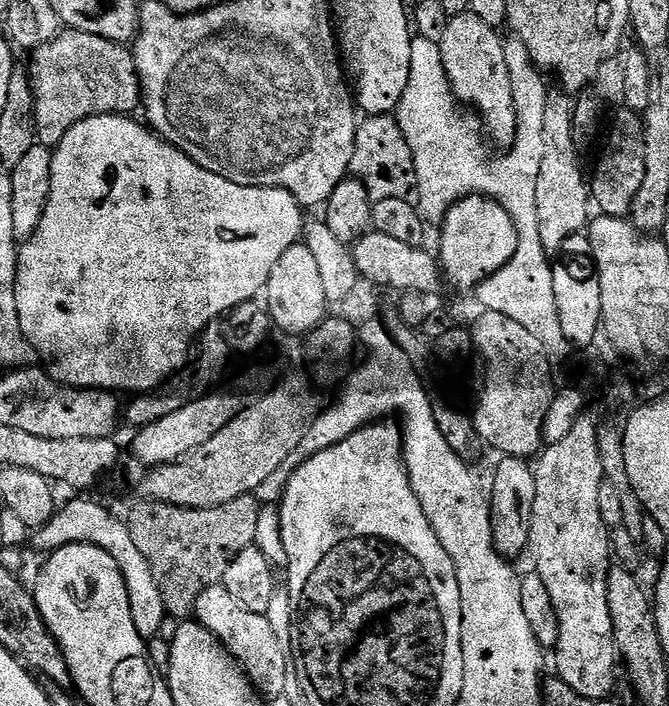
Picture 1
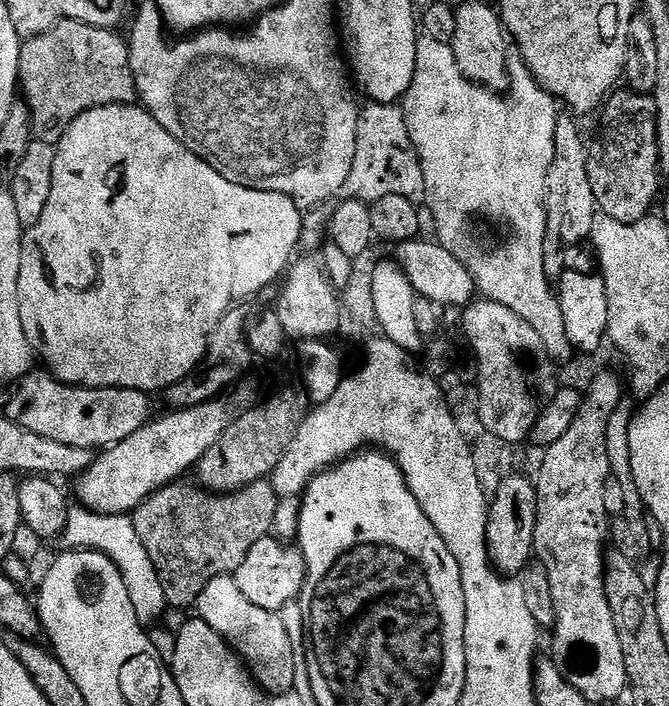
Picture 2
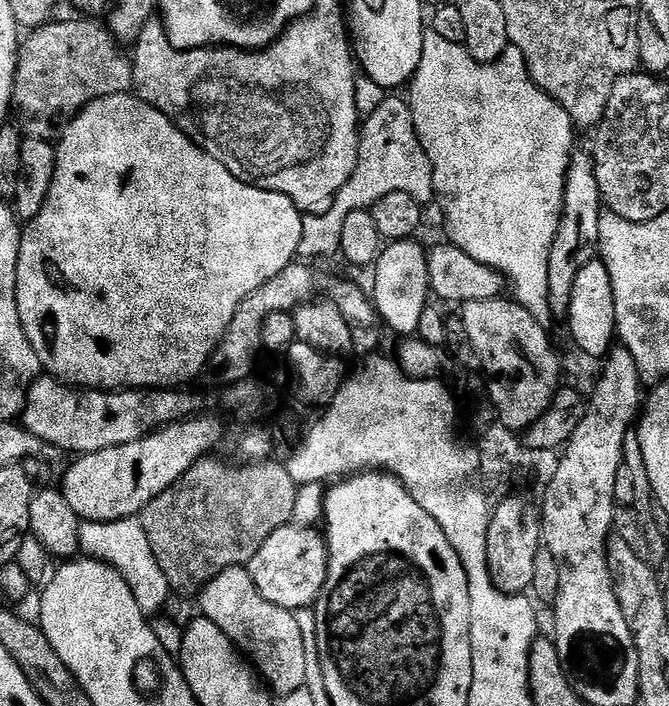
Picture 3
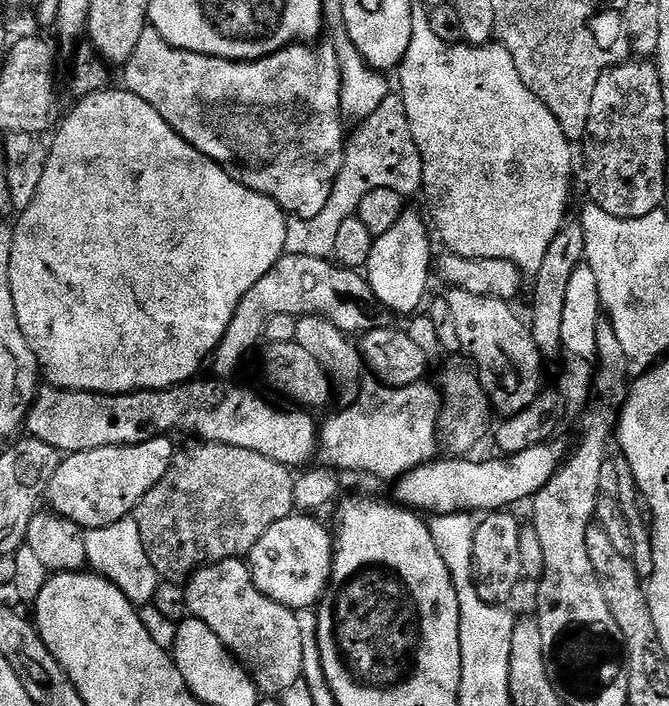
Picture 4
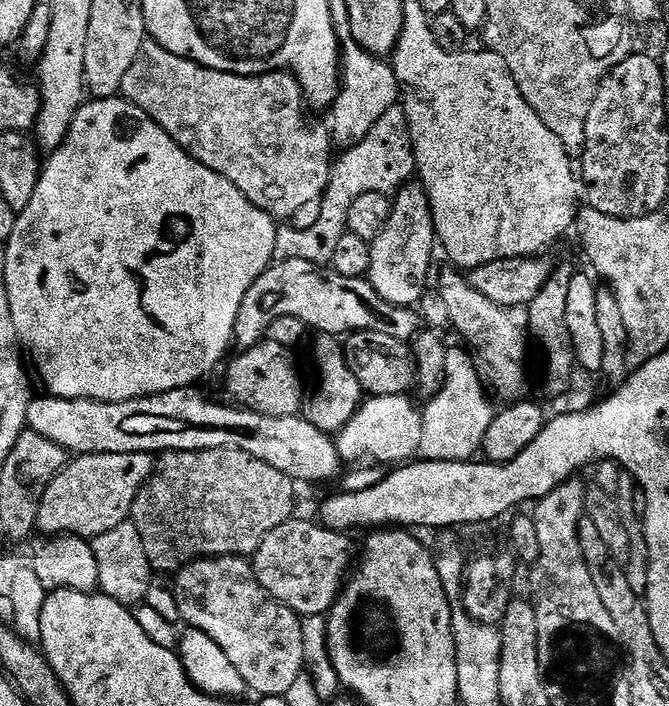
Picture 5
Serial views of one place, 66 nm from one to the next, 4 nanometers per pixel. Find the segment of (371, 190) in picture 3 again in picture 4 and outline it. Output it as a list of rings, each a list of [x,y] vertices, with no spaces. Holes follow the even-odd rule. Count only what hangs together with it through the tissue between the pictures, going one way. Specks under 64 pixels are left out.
[[[389,93],[382,106],[374,110],[372,117],[359,121],[357,128],[360,129],[353,136],[351,133],[344,149],[342,170],[330,190],[330,202],[326,202],[326,206],[322,206],[316,216],[296,222],[300,224],[289,223],[284,247],[287,255],[329,259],[342,222],[359,213],[362,198],[366,198],[368,192],[392,190],[399,192],[404,198],[409,198],[423,189],[424,163],[414,142],[414,134],[406,118],[406,106],[399,93]]]

